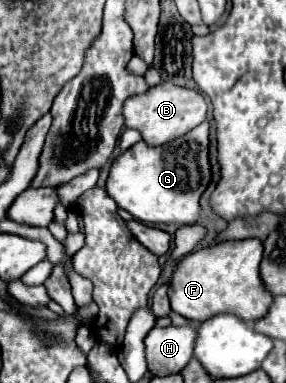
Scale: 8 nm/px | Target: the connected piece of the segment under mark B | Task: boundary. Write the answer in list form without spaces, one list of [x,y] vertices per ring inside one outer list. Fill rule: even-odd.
[[[161,82],[153,86],[151,92],[131,96],[123,106],[123,114],[127,128],[139,130],[149,146],[161,146],[199,126],[207,116],[207,102],[195,90],[173,86],[171,82]]]

